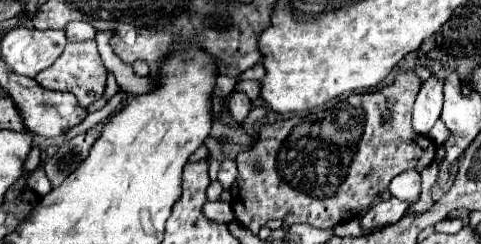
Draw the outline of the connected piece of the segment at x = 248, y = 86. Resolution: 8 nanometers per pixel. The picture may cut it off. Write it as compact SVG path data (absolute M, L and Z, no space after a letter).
M256 80L241 81L238 85L239 91L246 93L252 101L258 98L260 87L260 82Z

